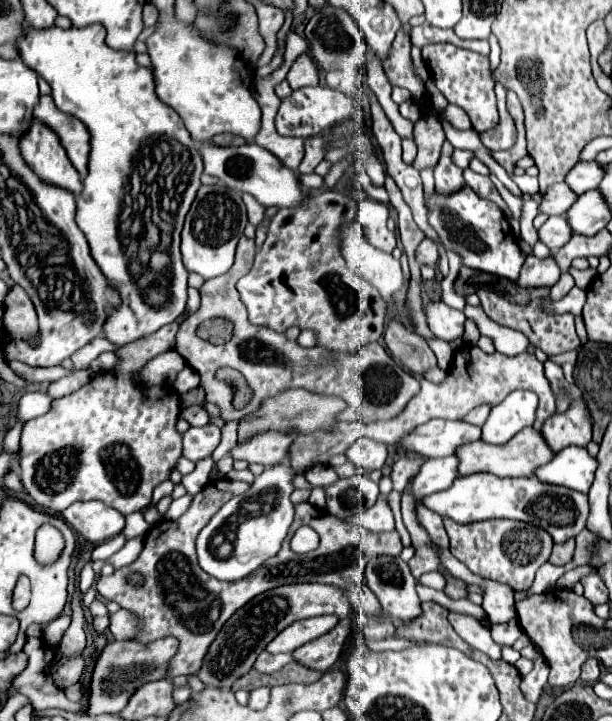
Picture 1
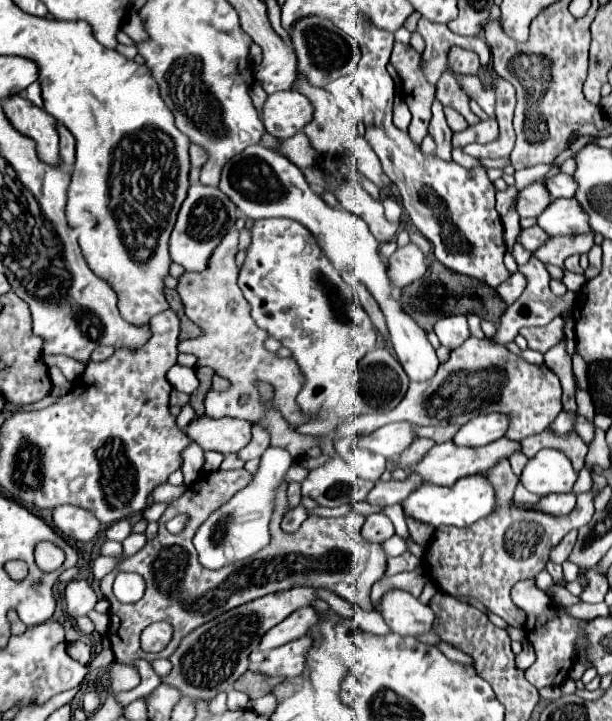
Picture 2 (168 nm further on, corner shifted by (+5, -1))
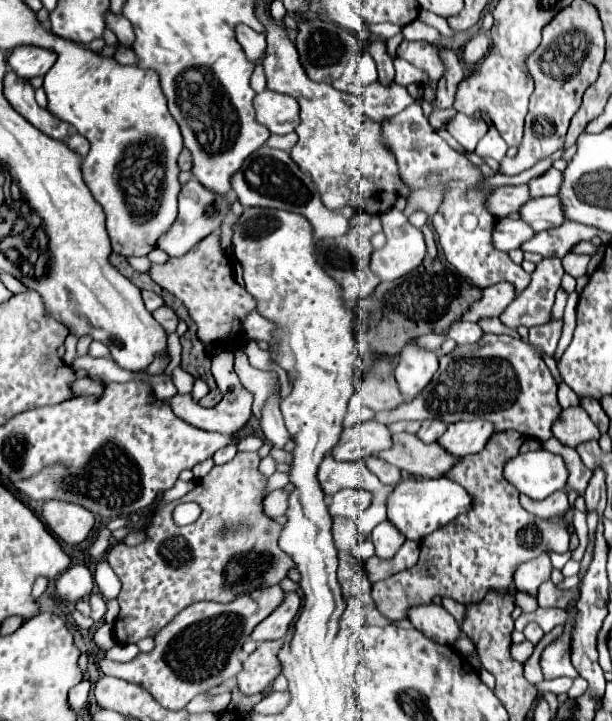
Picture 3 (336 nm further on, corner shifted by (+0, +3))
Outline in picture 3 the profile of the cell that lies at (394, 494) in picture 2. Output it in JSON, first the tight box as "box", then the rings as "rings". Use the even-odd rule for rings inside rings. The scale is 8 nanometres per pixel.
{"box":[328,489,372,519],"rings":[[[344,489],[336,493],[330,499],[328,511],[334,517],[346,517],[346,519],[358,519],[358,515],[368,509],[372,503],[372,493],[362,489]]]}

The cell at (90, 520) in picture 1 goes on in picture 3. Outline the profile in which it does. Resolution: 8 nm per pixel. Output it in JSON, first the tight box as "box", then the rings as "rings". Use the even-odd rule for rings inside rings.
{"box":[42,501,94,543],"rings":[[[46,501],[42,517],[48,529],[64,543],[82,543],[94,527],[92,511],[66,501]]]}

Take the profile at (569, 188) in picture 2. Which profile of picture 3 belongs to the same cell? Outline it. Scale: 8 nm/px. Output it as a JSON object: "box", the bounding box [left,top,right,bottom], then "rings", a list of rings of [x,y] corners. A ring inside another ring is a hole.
{"box":[530,169,562,197],"rings":[[[550,169],[544,175],[532,179],[530,183],[530,191],[532,197],[542,197],[542,195],[558,195],[560,187],[562,187],[562,171],[558,169]]]}

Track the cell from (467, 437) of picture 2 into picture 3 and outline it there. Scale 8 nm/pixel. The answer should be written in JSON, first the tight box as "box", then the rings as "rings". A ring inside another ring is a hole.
{"box":[438,419,494,457],"rings":[[[486,419],[458,421],[448,425],[448,431],[438,439],[438,443],[456,457],[466,457],[478,453],[486,447],[488,439],[494,435],[494,425]]]}

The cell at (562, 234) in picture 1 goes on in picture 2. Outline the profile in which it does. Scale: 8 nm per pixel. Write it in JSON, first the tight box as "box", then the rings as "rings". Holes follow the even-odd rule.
{"box":[519,225,549,253],"rings":[[[533,225],[533,227],[521,231],[521,235],[519,235],[519,243],[521,243],[527,251],[533,253],[537,247],[541,247],[541,245],[547,241],[547,237],[549,237],[549,235],[545,235],[545,231],[543,231],[541,227]]]}

